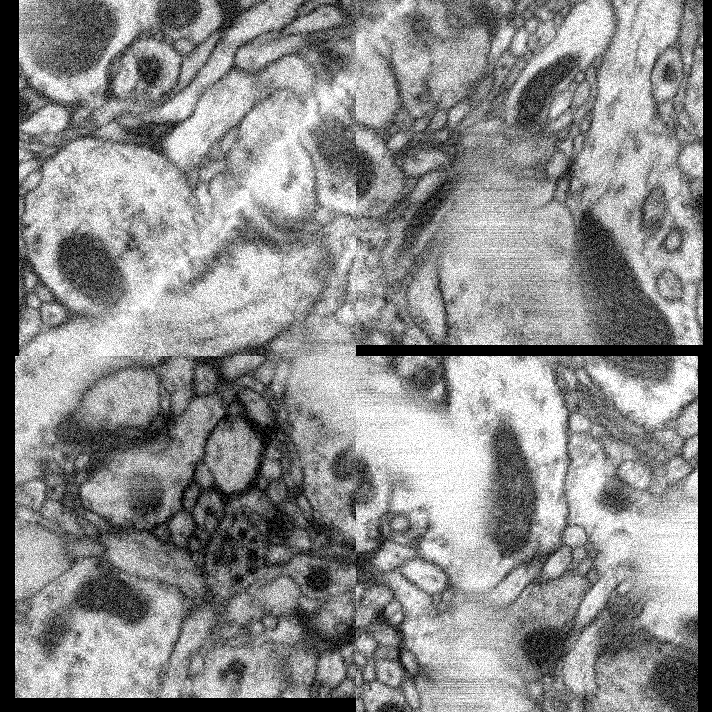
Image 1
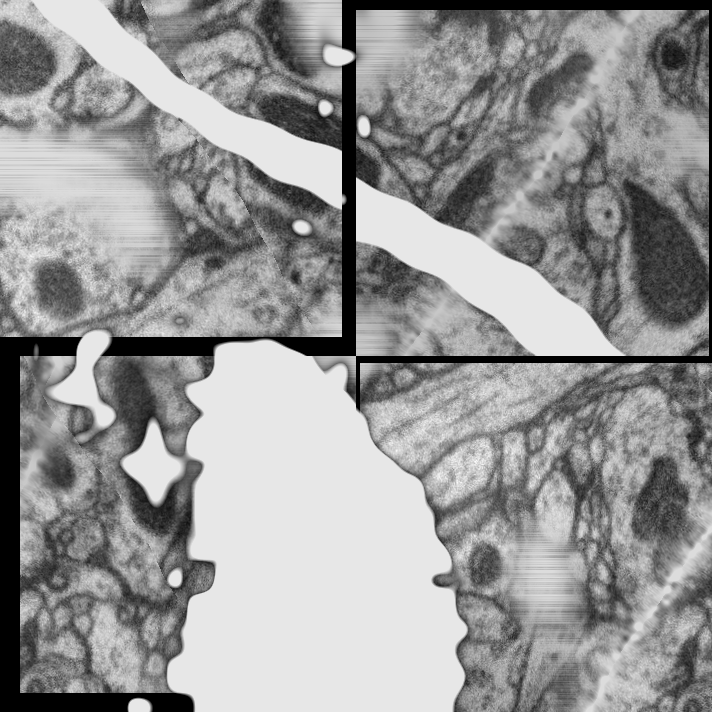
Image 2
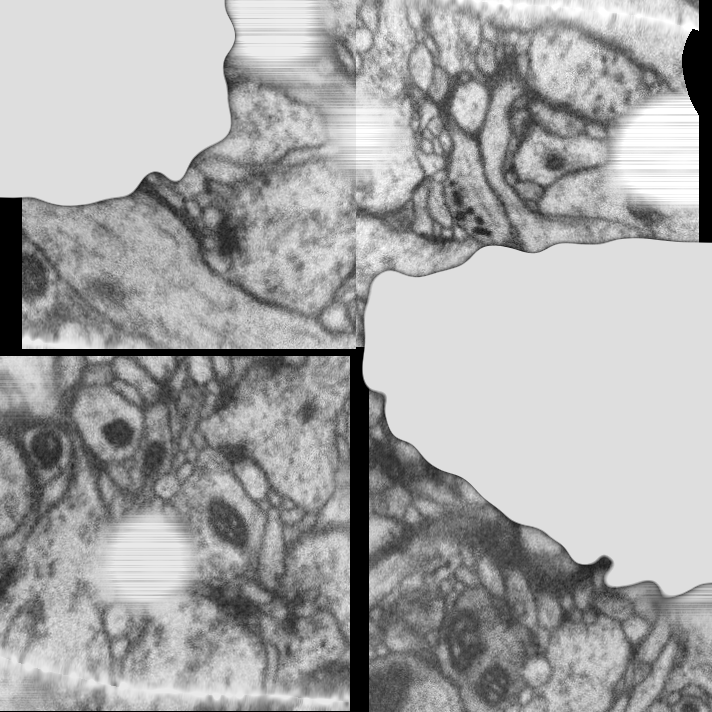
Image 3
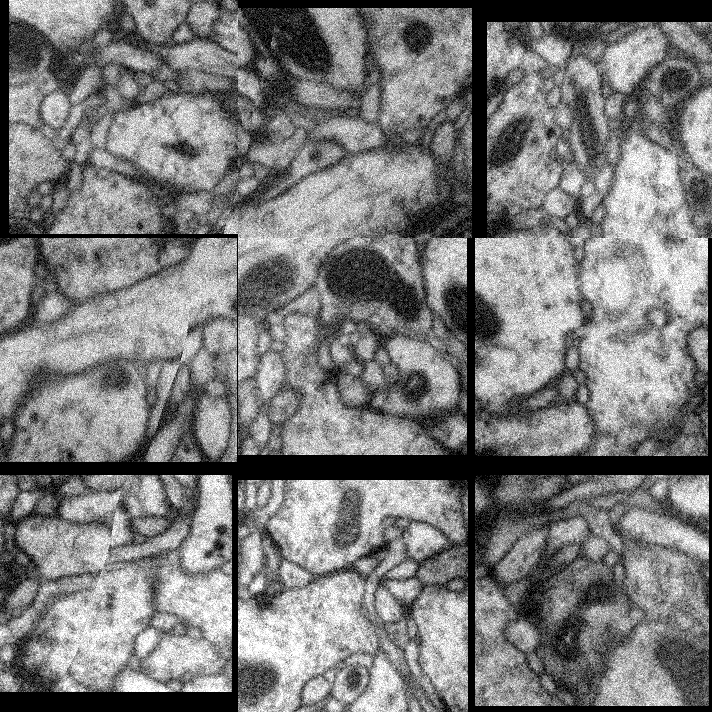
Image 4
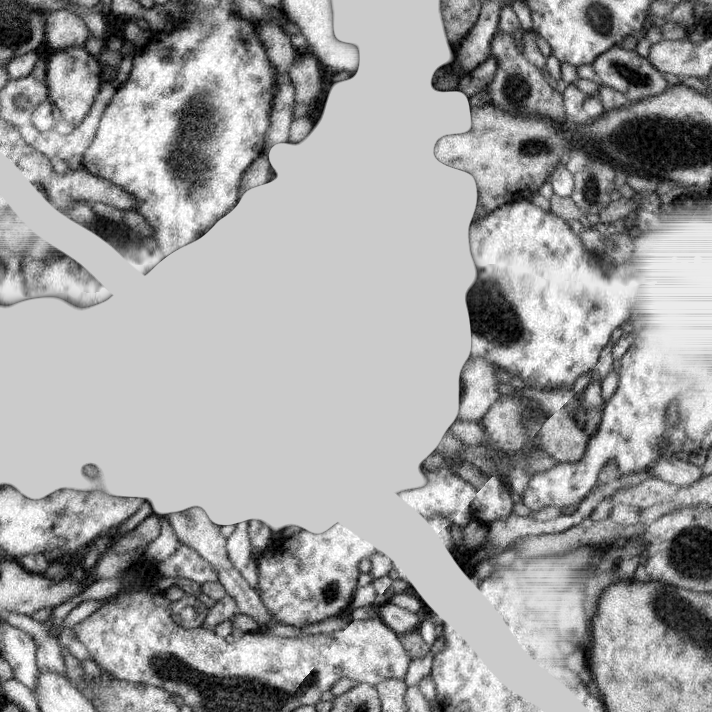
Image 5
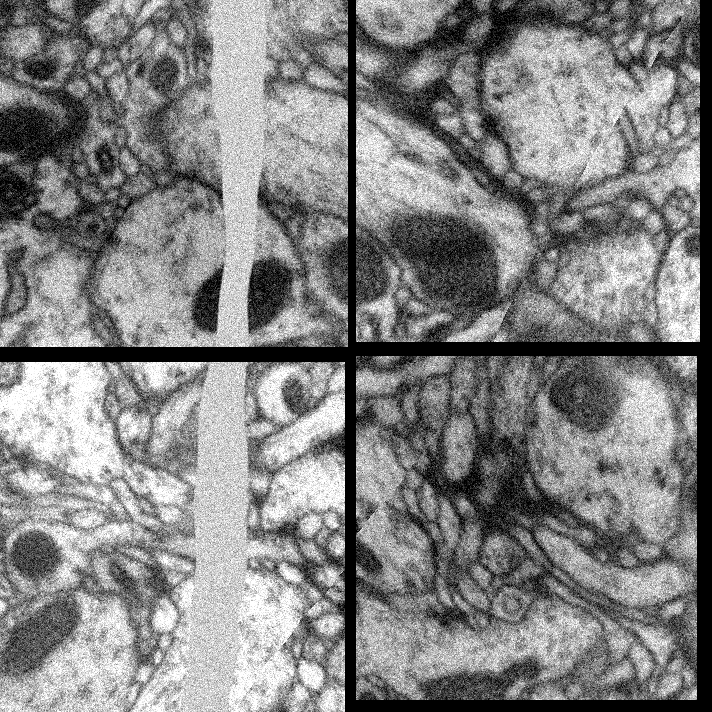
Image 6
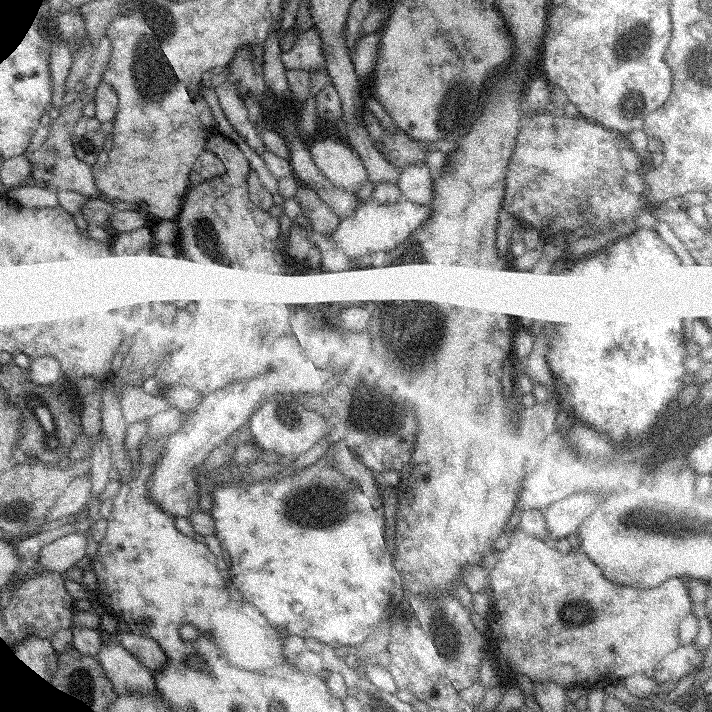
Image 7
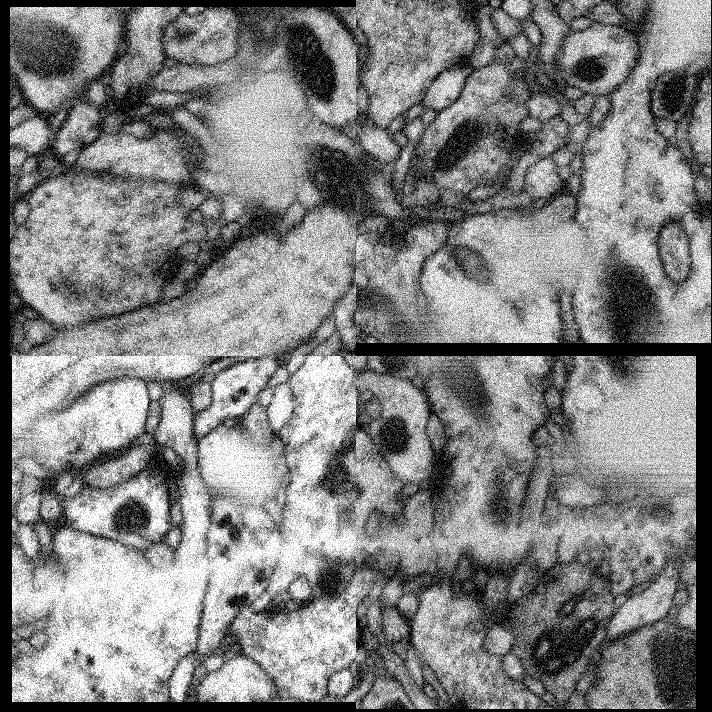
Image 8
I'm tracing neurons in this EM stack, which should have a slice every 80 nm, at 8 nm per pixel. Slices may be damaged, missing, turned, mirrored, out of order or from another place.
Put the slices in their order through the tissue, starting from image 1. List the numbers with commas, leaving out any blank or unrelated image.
1, 2, 8, 3, 4, 7, 6, 5

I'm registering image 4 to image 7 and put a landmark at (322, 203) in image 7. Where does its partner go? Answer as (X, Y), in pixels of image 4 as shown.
(246, 408)

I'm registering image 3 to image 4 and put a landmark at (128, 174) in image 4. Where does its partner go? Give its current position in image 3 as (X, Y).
(291, 169)

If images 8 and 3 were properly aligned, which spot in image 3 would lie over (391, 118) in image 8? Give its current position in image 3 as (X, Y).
(306, 508)

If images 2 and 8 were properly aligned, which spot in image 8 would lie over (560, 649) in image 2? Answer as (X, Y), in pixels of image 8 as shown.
(247, 585)

